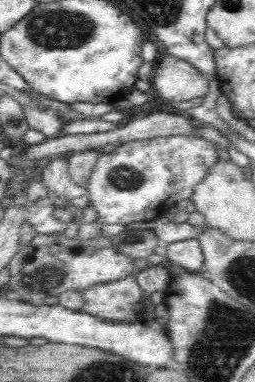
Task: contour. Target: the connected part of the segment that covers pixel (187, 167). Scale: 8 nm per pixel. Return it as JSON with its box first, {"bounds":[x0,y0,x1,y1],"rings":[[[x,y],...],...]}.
{"bounds":[76,136,217,240],"rings":[[[161,136],[135,140],[120,144],[113,152],[102,153],[97,159],[86,186],[90,202],[97,211],[97,222],[79,225],[76,237],[91,240],[100,234],[103,224],[129,224],[129,222],[151,222],[163,218],[164,214],[179,200],[191,200],[195,186],[207,176],[209,168],[217,162],[217,145],[201,136]]]}

